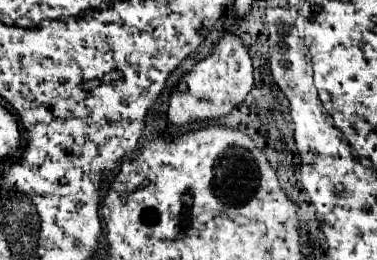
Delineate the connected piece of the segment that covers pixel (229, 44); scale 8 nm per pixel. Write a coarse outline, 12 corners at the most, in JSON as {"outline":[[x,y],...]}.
{"outline":[[225,34],[172,91],[169,122],[221,118],[253,88],[239,36]]}

